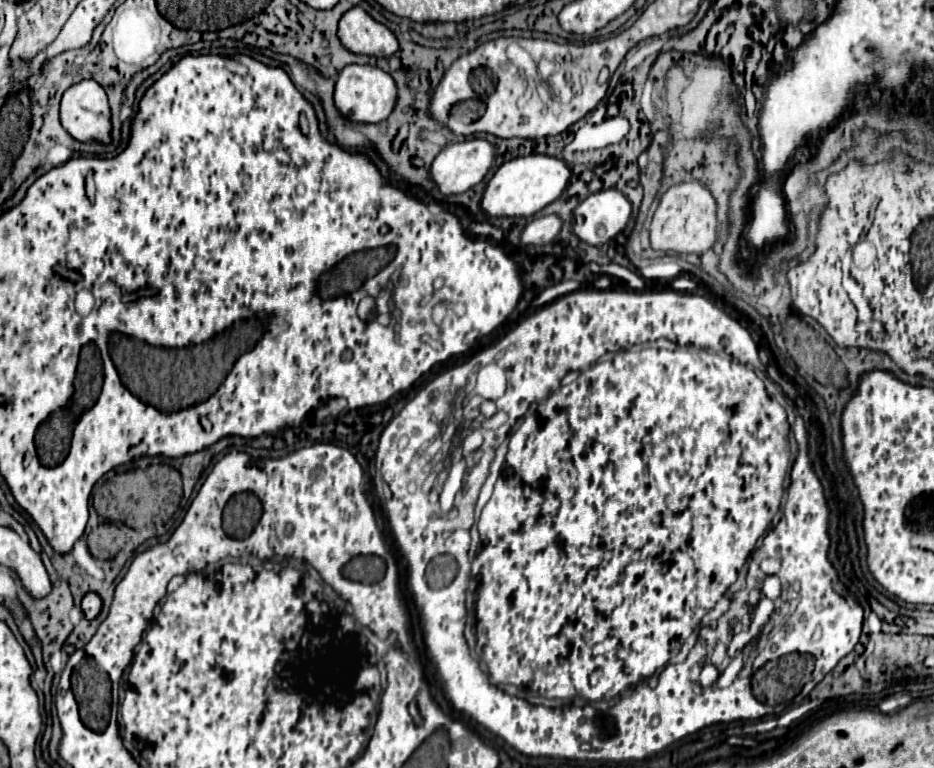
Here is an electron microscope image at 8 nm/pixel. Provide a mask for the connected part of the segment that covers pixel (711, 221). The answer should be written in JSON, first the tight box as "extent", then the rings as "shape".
{"extent":[650,182,716,254],"shape":[[[684,182],[672,186],[660,200],[650,226],[650,242],[654,250],[670,250],[676,254],[706,252],[716,240],[716,202],[700,182]]]}

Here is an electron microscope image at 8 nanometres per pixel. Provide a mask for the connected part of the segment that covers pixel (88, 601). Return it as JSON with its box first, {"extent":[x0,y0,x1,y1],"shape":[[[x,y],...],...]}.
{"extent":[82,592,102,620],"shape":[[[88,592],[88,594],[84,596],[84,600],[82,600],[82,610],[84,610],[84,614],[86,614],[88,620],[94,620],[94,618],[100,614],[100,610],[102,610],[102,600],[100,600],[100,596],[94,594],[94,592]]]}

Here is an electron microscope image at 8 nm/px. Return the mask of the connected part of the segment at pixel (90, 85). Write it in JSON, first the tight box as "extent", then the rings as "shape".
{"extent":[60,80,110,142],"shape":[[[96,80],[72,84],[60,102],[60,122],[80,142],[110,142],[110,108],[104,88]]]}

